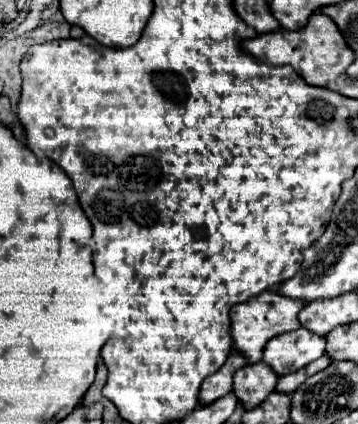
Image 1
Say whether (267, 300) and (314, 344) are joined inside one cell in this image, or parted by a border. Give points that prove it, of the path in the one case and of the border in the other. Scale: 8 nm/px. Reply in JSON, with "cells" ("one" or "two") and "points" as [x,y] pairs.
{"cells":"two","points":[[263,360],[264,347],[272,340],[272,337],[283,335],[288,331],[295,331],[296,329],[299,329],[301,326]]}

